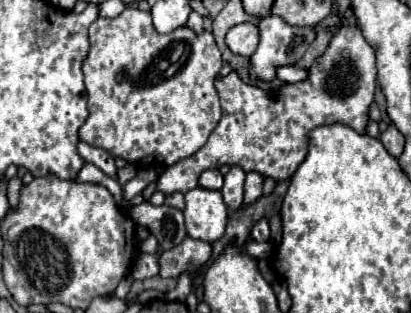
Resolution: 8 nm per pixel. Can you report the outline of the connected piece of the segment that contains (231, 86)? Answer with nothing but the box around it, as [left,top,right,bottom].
[156,25,376,195]

